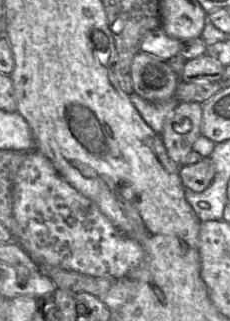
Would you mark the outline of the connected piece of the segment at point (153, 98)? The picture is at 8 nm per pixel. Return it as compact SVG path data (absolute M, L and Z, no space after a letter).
M143 51L134 56L130 74L134 93L152 103L174 98L181 82L167 61Z

